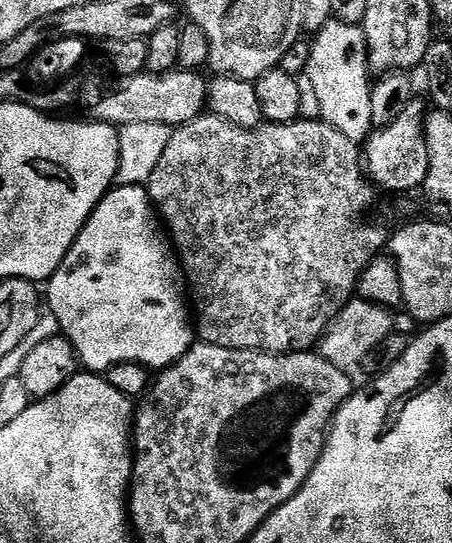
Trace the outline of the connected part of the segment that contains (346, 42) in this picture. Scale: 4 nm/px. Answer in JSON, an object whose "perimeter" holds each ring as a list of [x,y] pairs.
{"perimeter":[[[355,23],[326,24],[320,31],[315,32],[311,40],[312,52],[306,72],[306,83],[310,95],[316,98],[320,106],[319,118],[329,123],[338,133],[346,133],[350,141],[359,144],[360,123],[371,124],[370,97],[372,96],[373,76],[368,70],[368,46],[364,36],[363,26]]]}

